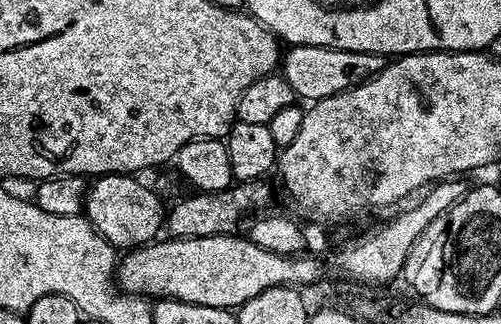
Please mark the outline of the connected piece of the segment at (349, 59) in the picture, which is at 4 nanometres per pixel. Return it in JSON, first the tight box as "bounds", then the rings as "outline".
{"bounds":[280,46,387,101],"outline":[[[291,46],[285,52],[280,63],[280,74],[292,85],[295,96],[299,100],[317,101],[324,97],[332,97],[336,93],[346,91],[361,83],[367,83],[386,68],[387,56],[368,53],[367,51],[345,51],[331,47]]]}

